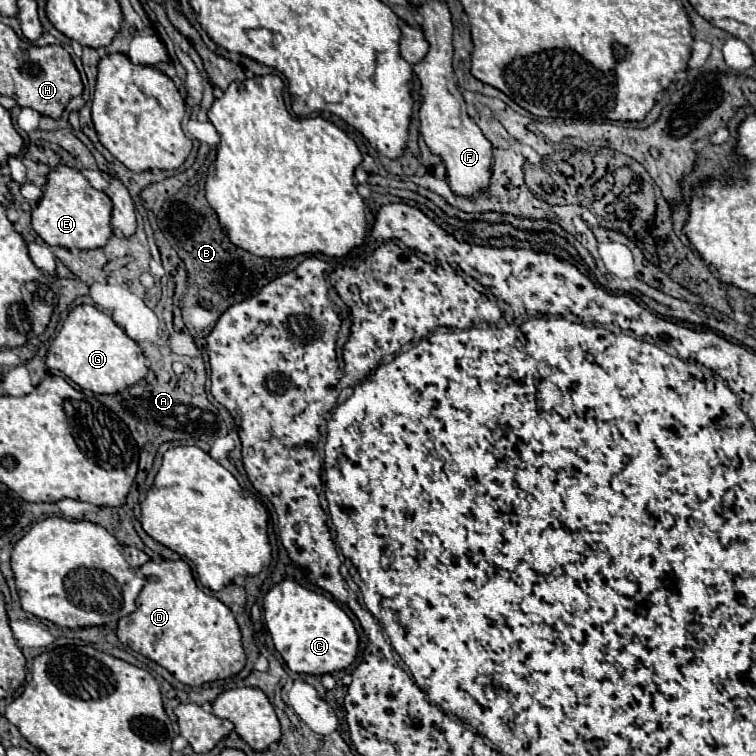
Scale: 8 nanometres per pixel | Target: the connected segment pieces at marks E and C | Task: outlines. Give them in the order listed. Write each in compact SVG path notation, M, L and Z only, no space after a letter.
M62 165L54 167L48 175L44 195L38 207L32 211L32 227L48 245L60 245L68 249L70 247L98 249L104 247L112 237L110 215L112 215L110 197L102 191L92 189L78 169Z
M292 579L274 585L264 597L264 619L276 651L294 673L324 675L346 669L358 653L358 633L348 613L330 597Z

